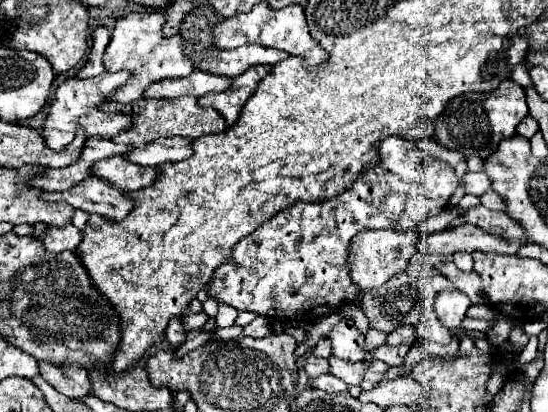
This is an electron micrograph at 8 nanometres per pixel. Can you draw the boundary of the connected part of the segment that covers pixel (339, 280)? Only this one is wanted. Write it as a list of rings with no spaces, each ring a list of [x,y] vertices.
[[[387,137],[381,149],[381,163],[363,173],[363,177],[359,177],[359,181],[355,181],[355,185],[351,185],[351,189],[347,189],[341,197],[323,203],[295,203],[289,209],[273,215],[255,233],[239,241],[239,245],[235,245],[233,259],[215,271],[209,293],[221,303],[233,305],[241,311],[249,309],[265,317],[275,315],[277,319],[296,320],[323,317],[336,311],[341,301],[355,301],[361,297],[361,289],[353,283],[349,267],[349,247],[357,233],[365,229],[417,229],[423,221],[445,209],[455,193],[455,187],[455,169],[447,161],[423,153],[415,141]]]

